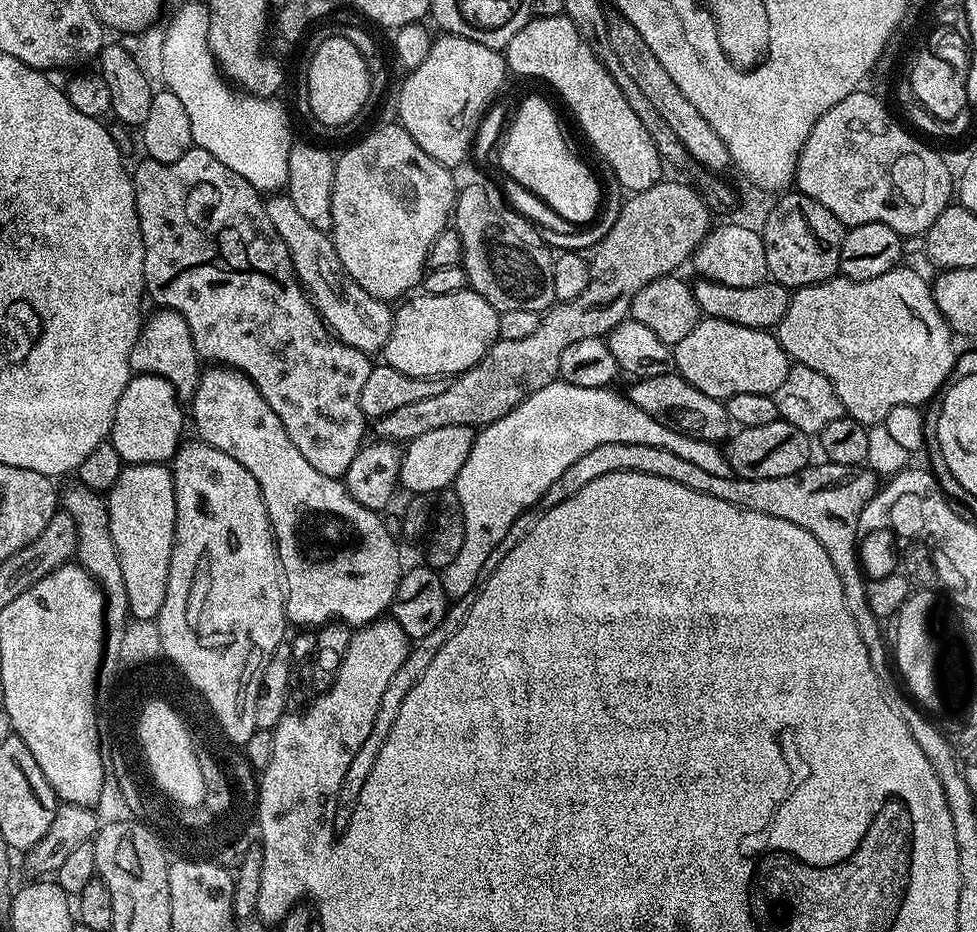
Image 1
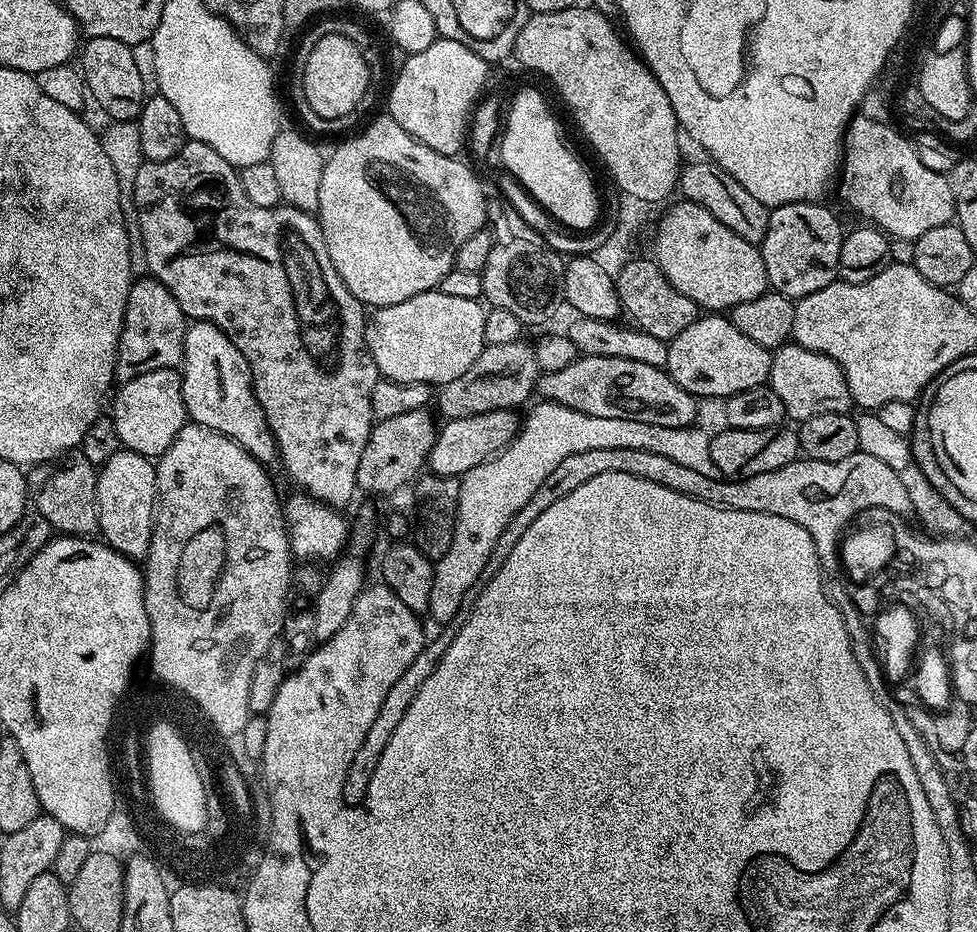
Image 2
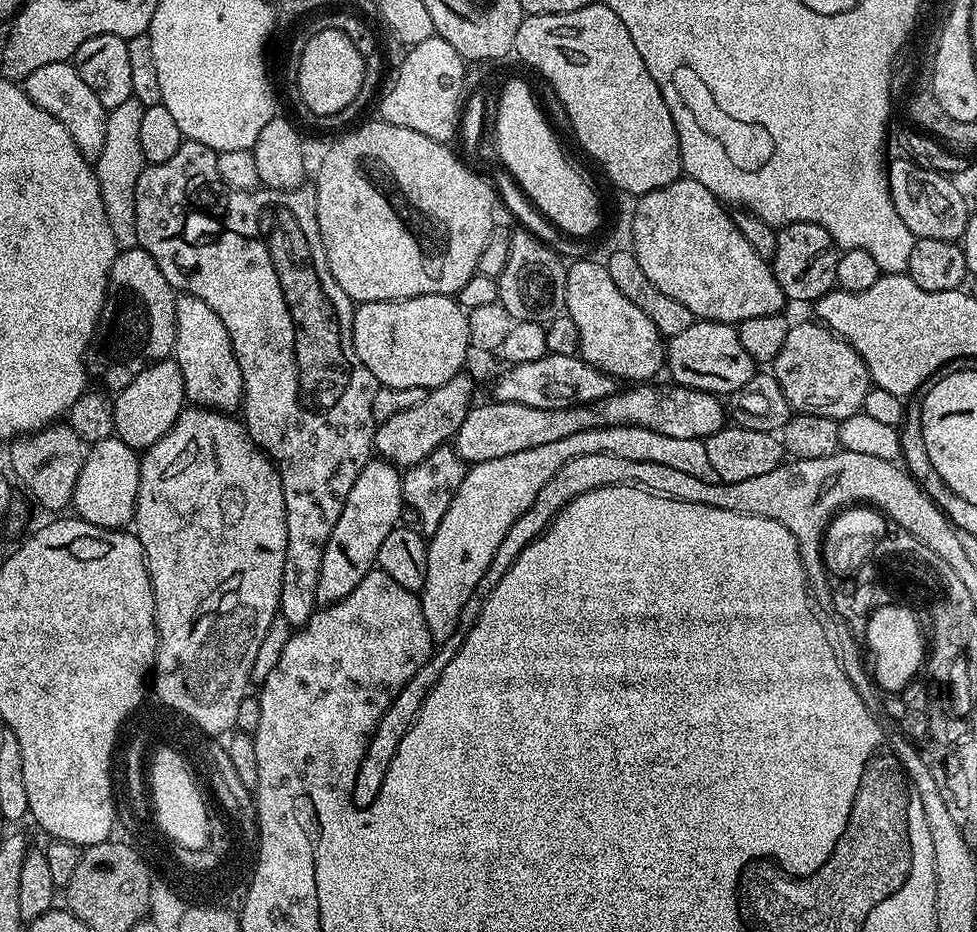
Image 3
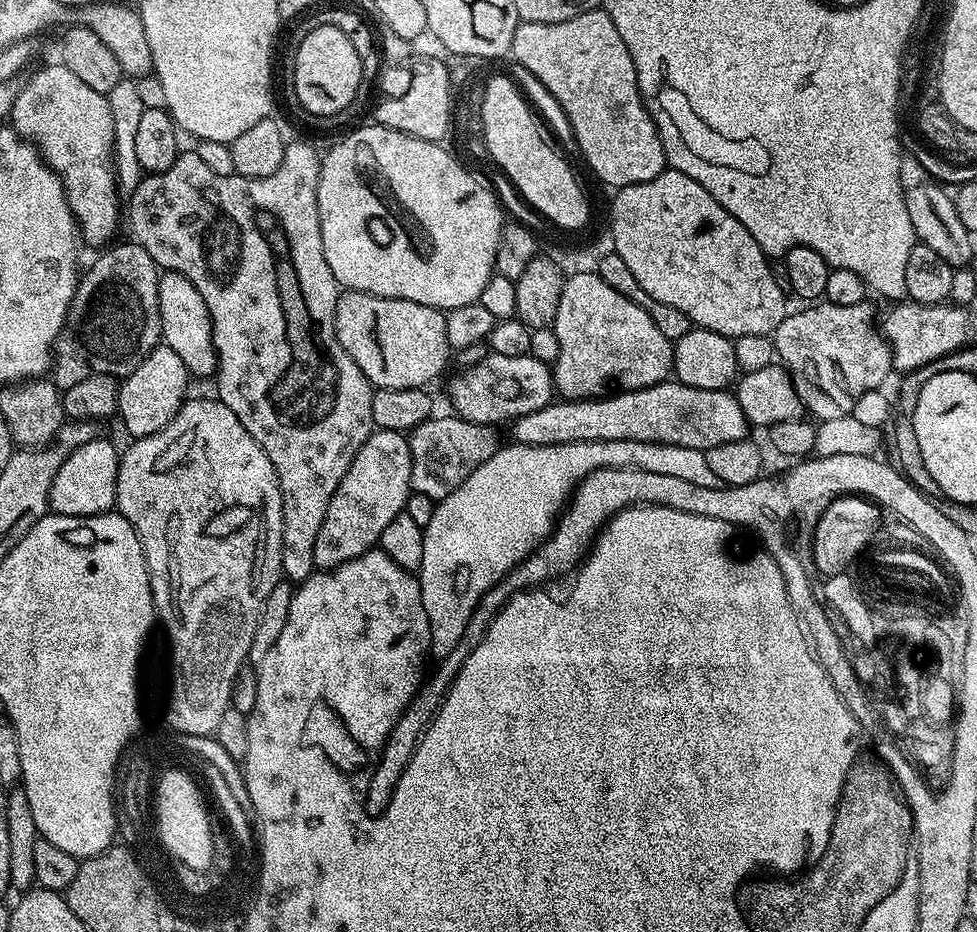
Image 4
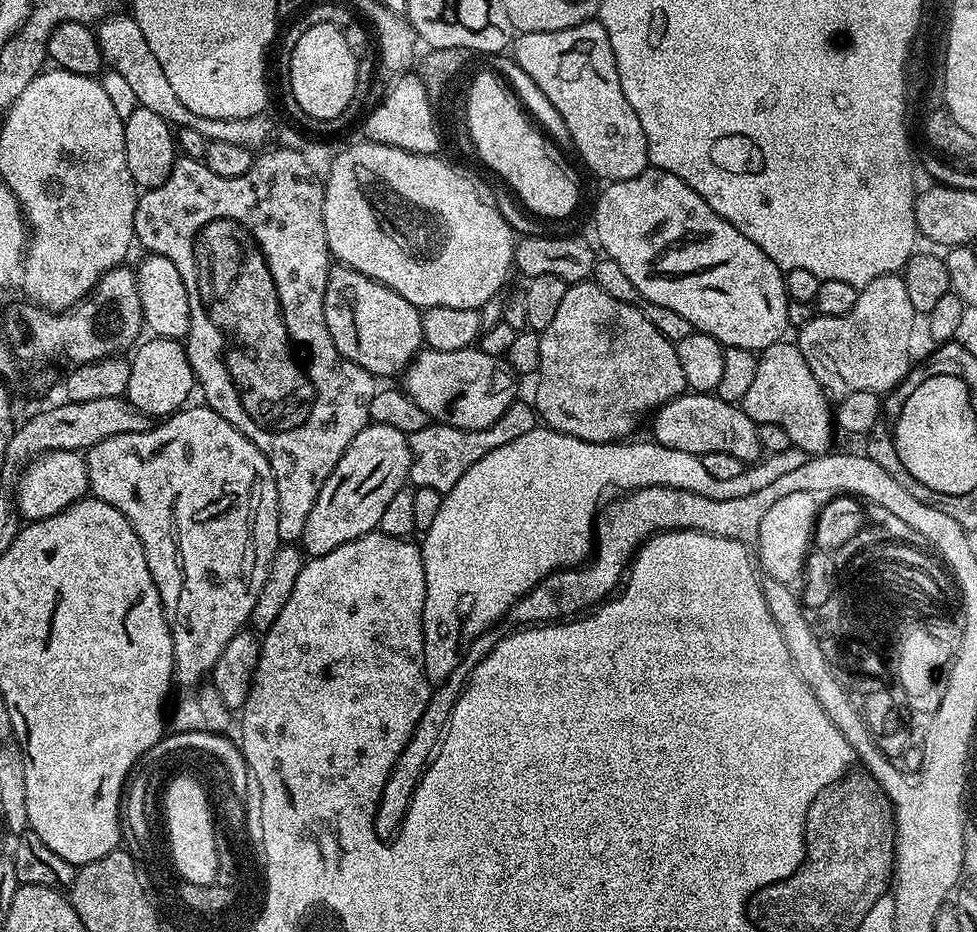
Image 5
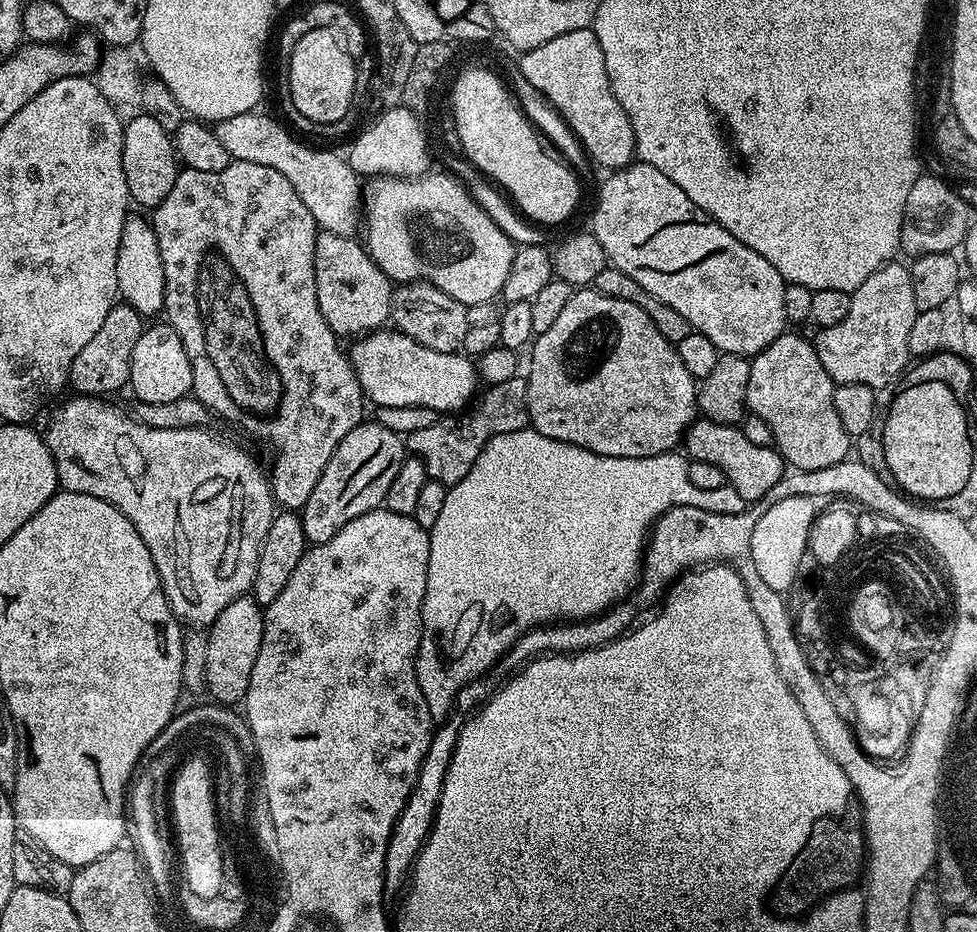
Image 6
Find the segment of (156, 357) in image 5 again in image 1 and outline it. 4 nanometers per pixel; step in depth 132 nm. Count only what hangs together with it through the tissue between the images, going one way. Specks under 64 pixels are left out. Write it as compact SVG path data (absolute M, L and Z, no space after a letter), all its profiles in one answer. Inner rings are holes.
M153 372L133 375L126 390L122 390L122 398L118 398L110 433L110 442L114 450L118 450L121 461L125 465L171 461L182 443L180 435L184 432L184 420L186 424L185 409L183 412L180 407L182 401L166 378Z

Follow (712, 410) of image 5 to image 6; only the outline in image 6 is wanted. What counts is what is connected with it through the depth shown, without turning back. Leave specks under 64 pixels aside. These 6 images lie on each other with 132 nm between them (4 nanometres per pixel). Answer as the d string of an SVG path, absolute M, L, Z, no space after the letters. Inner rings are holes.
M697 418L688 427L682 441L688 447L687 455L692 460L710 462L722 470L725 481L731 484L745 502L761 500L778 481L786 475L786 461L775 447L758 446L746 438L743 427L734 424L719 424L713 420Z

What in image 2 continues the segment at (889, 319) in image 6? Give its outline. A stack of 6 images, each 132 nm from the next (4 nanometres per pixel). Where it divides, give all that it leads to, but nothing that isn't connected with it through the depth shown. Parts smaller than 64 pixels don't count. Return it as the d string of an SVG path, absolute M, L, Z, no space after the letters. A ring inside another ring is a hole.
M789 342L772 352L772 369L768 375L768 384L782 398L784 414L789 421L799 422L814 418L814 414L834 414L848 412L853 407L850 386L844 377L844 371L826 354L806 350L802 345Z

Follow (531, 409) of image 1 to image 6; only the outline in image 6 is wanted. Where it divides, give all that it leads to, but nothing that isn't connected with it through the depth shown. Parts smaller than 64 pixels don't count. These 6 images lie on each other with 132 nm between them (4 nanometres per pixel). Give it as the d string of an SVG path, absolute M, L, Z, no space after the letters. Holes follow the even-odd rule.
M529 426L522 430L514 430L514 434L498 434L494 438L490 438L490 442L486 442L486 446L482 450L482 454L478 454L478 462L474 462L474 466L470 466L470 474L466 474L466 478L462 478L462 482L451 485L446 494L446 503L442 506L442 514L438 514L438 522L434 522L434 526L430 530L428 541L430 542L430 562L428 563L428 577L426 578L426 594L424 595L424 609L422 610L422 626L420 628L420 649L416 655L416 677L418 678L418 686L422 686L422 698L426 698L426 706L430 706L430 714L434 718L447 717L448 713L453 711L456 695L467 686L468 680L476 680L500 655L511 649L512 644L519 636L524 635L531 628L547 626L553 622L583 622L591 617L601 615L608 611L616 604L621 603L625 599L624 596L628 591L637 587L638 581L642 576L642 561L644 559L644 550L646 547L646 537L653 524L662 514L666 514L666 510L670 510L674 506L698 506L700 502L700 494L702 490L698 486L694 486L694 482L690 482L690 474L688 473L689 461L683 455L679 456L679 451L663 452L657 456L647 456L646 458L622 458L621 456L603 456L602 454L594 454L585 448L579 448L573 444L566 442L558 442L554 438L546 438L546 434L536 431L535 428Z

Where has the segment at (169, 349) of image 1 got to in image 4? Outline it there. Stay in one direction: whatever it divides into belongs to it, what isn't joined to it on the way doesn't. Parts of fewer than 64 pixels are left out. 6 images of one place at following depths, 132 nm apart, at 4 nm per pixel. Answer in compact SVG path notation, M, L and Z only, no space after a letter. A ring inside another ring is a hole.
M135 242L105 247L104 252L92 265L87 265L72 299L72 309L68 312L69 321L75 322L84 316L84 325L80 328L80 352L93 373L101 372L107 376L123 378L128 376L161 343L160 311L158 310L158 282L162 275L154 258Z

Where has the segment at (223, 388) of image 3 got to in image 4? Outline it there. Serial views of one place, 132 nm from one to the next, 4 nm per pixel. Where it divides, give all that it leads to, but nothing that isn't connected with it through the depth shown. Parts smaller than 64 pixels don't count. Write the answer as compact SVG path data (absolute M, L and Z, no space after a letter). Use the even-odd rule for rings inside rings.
M165 271L158 282L158 310L163 347L174 350L182 362L186 362L193 377L216 375L216 347L212 337L212 319L202 294L182 274Z

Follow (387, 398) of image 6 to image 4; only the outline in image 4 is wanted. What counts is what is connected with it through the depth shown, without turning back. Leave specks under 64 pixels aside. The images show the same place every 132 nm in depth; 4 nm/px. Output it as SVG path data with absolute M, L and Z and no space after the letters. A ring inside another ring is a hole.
M492 352L482 362L457 373L448 384L448 396L452 399L451 411L475 424L500 426L503 420L514 421L522 414L542 410L542 406L554 400L551 367L530 354L506 358L506 354Z

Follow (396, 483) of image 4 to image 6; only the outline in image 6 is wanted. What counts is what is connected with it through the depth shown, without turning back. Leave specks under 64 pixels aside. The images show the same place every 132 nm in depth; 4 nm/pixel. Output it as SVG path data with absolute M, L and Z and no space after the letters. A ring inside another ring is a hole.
M362 422L350 430L350 434L342 438L338 450L334 450L330 462L326 462L318 486L314 486L302 509L300 521L309 545L330 542L346 522L354 522L354 518L381 507L390 482L394 482L398 466L402 466L405 458L405 441L394 430L386 430L386 426L375 422Z

